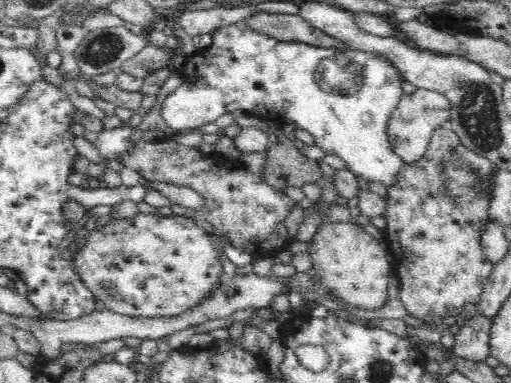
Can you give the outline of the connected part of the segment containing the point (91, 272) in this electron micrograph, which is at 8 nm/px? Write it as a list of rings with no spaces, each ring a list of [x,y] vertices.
[[[160,213],[157,214],[139,214],[137,218],[133,220],[117,220],[117,222],[110,222],[99,228],[99,230],[93,231],[89,239],[87,239],[85,248],[77,256],[75,260],[75,271],[81,277],[81,280],[87,285],[87,288],[93,292],[96,299],[101,300],[106,308],[109,308],[119,314],[129,316],[144,316],[149,318],[155,317],[172,317],[177,316],[188,309],[194,308],[203,300],[203,298],[211,294],[211,290],[215,288],[215,284],[220,281],[220,275],[222,274],[222,265],[219,260],[219,256],[216,250],[213,248],[213,240],[207,235],[208,233],[196,225],[194,219],[182,217],[179,215],[165,216]]]

